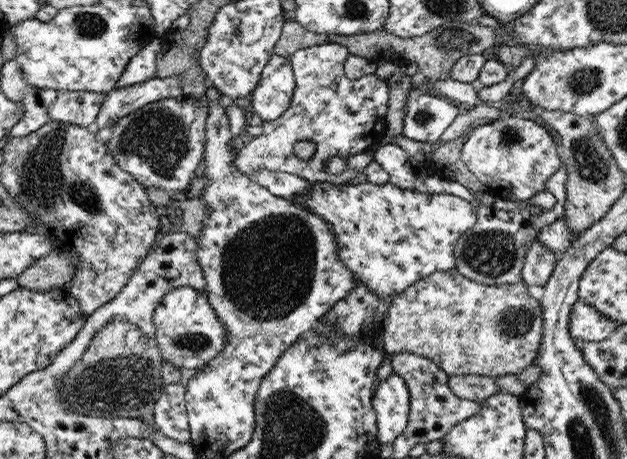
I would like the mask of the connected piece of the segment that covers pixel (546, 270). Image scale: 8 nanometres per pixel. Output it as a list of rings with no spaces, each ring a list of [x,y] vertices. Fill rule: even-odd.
[[[537,236],[531,238],[527,243],[525,263],[521,272],[523,283],[527,286],[545,286],[557,261],[557,255],[549,247],[545,247]]]

